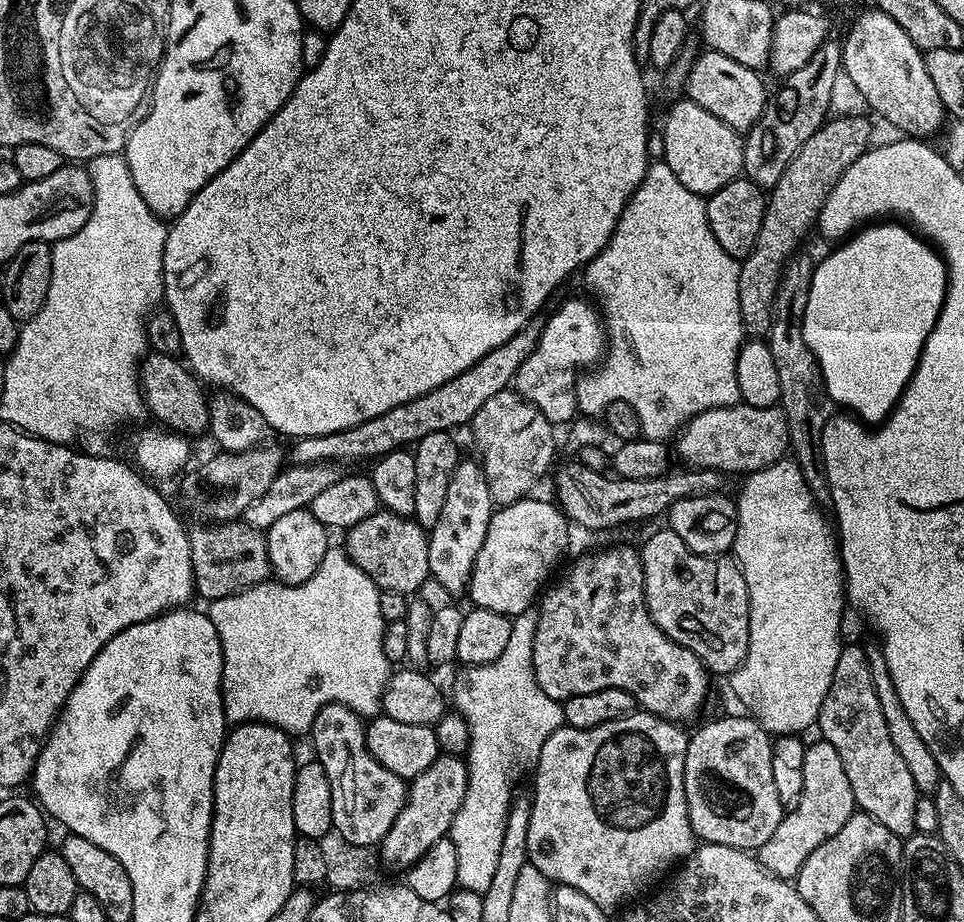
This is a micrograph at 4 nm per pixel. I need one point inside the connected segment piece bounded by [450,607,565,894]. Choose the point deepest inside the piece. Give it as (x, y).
(510, 716)

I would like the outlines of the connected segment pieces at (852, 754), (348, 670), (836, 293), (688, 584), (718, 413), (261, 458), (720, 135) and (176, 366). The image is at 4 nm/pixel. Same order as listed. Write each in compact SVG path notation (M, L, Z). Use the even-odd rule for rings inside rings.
M848 643L841 647L838 666L834 666L834 678L822 702L818 723L822 739L830 742L830 746L838 750L838 758L842 758L857 809L882 822L882 826L895 836L907 838L913 835L918 793L914 778L910 778L910 769L906 762L902 762L902 754L898 754L894 742L890 742L890 730L886 730L886 718L882 718L882 706L878 706L868 653L863 647L860 649L858 645Z
M329 547L328 553L322 558L318 570L306 582L301 584L282 584L279 582L265 582L255 584L241 592L230 594L226 598L218 598L207 605L206 611L210 622L214 622L214 630L218 630L218 638L222 646L222 658L224 659L224 673L220 683L220 694L224 697L224 719L229 725L250 724L259 722L261 724L273 724L288 733L289 737L305 735L305 725L311 726L318 710L327 704L345 704L350 706L358 715L371 718L381 711L384 703L384 688L388 685L390 665L386 654L382 650L382 634L385 622L382 618L382 610L378 607L380 589L364 571L348 557L343 547Z
M869 223L867 226L861 227L855 234L847 237L839 246L833 247L829 251L827 258L814 270L802 321L806 346L810 346L814 358L818 362L820 373L824 379L824 391L827 392L829 401L833 405L841 404L844 407L841 409L854 414L855 419L869 426L883 424L887 420L889 412L900 401L900 396L904 393L904 388L908 385L908 381L912 379L912 374L916 370L916 363L920 361L920 351L923 350L929 334L932 333L932 327L935 326L936 320L940 316L940 309L944 307L944 293L947 291L948 269L944 263L943 255L925 237L917 234L911 227L905 226L903 223Z
M661 527L661 532L656 532L648 541L645 542L644 548L639 549L640 561L642 562L642 570L644 571L644 601L648 607L650 618L655 622L666 635L674 642L678 642L682 646L686 646L686 650L690 650L708 669L709 673L725 672L731 674L744 663L746 654L748 653L748 635L750 634L750 618L748 617L748 591L746 590L746 578L742 578L742 570L735 559L729 558L727 555L722 556L703 556L702 554L694 554L694 550L690 550L690 546L686 546L686 542L682 542L682 538L678 538L678 534L674 534L671 528Z
M745 402L733 404L731 408L711 408L698 414L679 429L675 440L675 455L677 452L685 460L685 465L713 468L721 474L757 472L789 451L788 427L783 410L778 406L759 408Z
M275 442L245 452L217 451L215 455L210 457L197 472L189 471L179 481L185 506L194 515L205 516L205 521L208 522L240 520L246 506L250 506L250 502L254 502L270 487L270 482L274 482L274 478L286 464L285 449L283 452Z
M681 98L664 120L662 162L674 170L678 182L682 182L686 190L694 190L694 194L707 198L743 173L744 142L741 133L714 118L710 110L702 110L694 101Z
M149 351L144 359L140 361L140 390L144 394L144 402L149 413L152 412L157 416L161 425L167 426L169 429L175 430L181 434L187 434L189 437L195 438L199 432L202 434L208 432L208 402L209 397L200 393L201 385L198 383L191 371L177 357L167 356L161 352Z

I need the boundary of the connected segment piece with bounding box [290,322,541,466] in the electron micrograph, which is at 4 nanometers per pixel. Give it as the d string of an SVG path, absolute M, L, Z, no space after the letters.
M533 322L510 342L502 342L498 350L490 350L486 358L478 358L470 370L462 370L458 378L450 378L442 386L430 390L430 394L422 394L422 398L414 398L410 402L402 402L402 406L394 406L394 410L386 410L378 418L370 418L370 422L362 422L350 430L342 430L325 436L302 436L295 441L290 448L290 460L292 464L315 464L334 462L336 458L370 458L369 460L385 456L396 448L408 448L414 446L426 434L435 432L452 432L459 424L471 425L474 414L482 410L482 406L494 394L505 391L515 381L518 370L526 358L536 348L540 340L541 325Z

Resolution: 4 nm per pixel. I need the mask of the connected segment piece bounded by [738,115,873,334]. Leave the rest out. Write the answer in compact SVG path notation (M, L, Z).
M836 116L825 119L824 125L790 158L790 166L778 178L778 182L767 193L764 205L762 226L754 250L745 256L740 265L738 278L738 306L745 329L752 334L767 333L772 324L772 303L776 297L776 283L784 261L796 250L797 246L813 231L820 219L824 200L832 187L846 174L846 170L868 151L872 140L872 124L864 116Z

